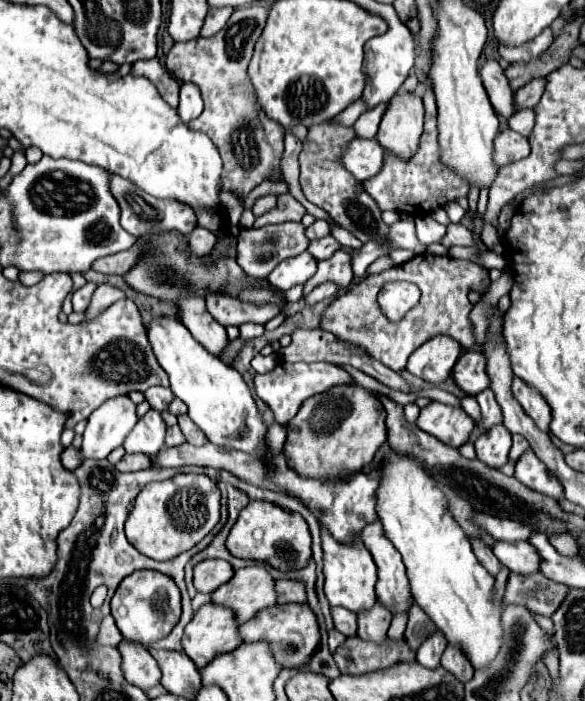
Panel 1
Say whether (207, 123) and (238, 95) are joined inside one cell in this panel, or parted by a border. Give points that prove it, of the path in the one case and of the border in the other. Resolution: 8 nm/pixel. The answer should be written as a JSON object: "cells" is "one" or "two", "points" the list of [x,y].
{"cells":"one","points":[[225,120]]}

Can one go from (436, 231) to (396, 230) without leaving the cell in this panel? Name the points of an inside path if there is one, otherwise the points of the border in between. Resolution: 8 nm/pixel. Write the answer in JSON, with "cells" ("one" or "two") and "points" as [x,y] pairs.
{"cells":"two","points":[[414,220],[416,237],[418,238],[418,241],[421,242],[421,244],[426,248]]}

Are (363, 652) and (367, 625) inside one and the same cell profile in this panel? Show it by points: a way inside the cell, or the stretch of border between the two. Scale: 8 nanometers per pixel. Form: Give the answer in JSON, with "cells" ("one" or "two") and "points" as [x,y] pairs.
{"cells":"two","points":[[357,636],[360,639],[363,639],[364,641],[372,642],[375,644],[385,643],[387,641],[387,638]]}

